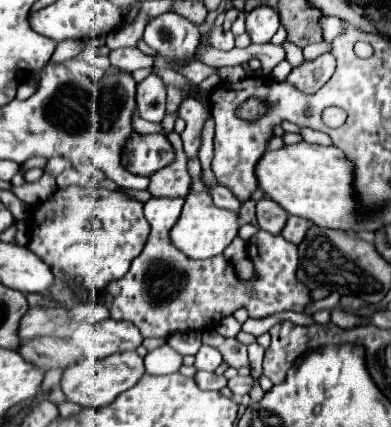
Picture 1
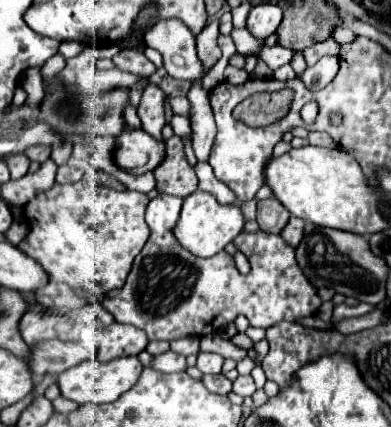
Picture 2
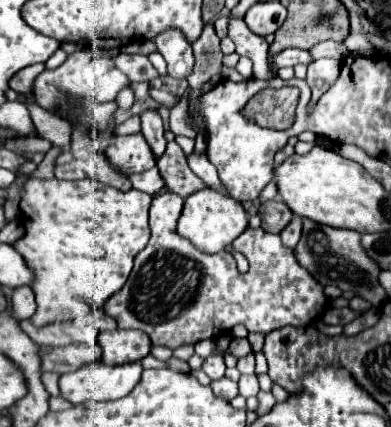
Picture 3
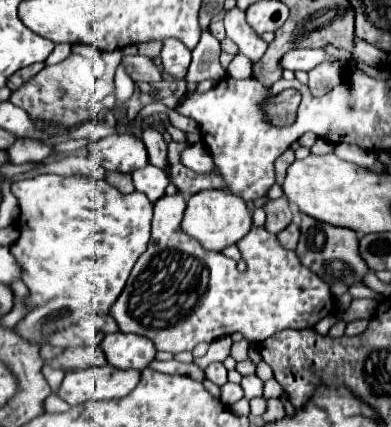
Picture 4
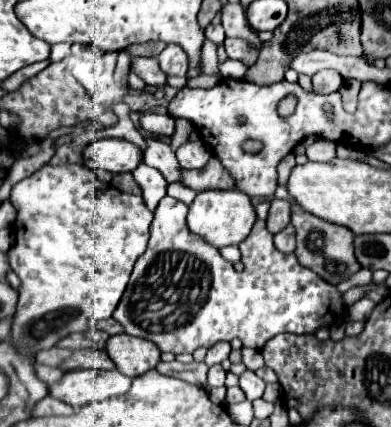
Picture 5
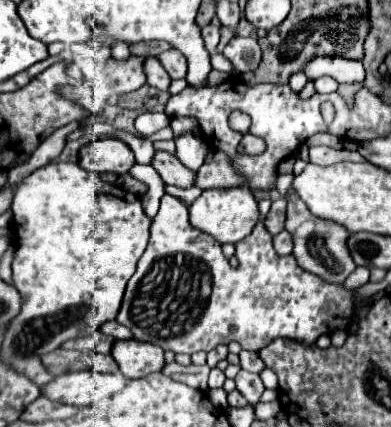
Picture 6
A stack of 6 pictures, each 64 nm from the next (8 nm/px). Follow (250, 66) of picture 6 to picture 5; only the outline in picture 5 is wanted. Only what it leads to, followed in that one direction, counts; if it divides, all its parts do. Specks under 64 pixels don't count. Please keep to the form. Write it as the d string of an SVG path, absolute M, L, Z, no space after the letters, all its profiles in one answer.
M226 38L224 40L224 46L226 46L226 54L228 58L234 58L234 60L242 60L242 62L248 62L248 60L258 60L258 50L250 48L250 44L242 38Z

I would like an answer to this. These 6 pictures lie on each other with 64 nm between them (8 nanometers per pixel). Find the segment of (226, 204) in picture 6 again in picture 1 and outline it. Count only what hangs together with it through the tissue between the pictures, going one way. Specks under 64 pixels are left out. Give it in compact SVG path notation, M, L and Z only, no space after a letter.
M190 192L186 196L182 214L170 232L170 238L174 246L190 258L212 258L216 254L222 254L224 248L238 236L238 228L238 216L234 212L214 206L208 192Z

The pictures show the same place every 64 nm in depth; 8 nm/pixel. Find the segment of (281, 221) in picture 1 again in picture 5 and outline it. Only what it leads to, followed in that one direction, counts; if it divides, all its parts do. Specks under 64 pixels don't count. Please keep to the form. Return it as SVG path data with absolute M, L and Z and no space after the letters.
M272 198L272 206L270 206L270 212L268 212L268 218L266 218L266 228L272 234L278 234L288 224L290 224L290 202Z

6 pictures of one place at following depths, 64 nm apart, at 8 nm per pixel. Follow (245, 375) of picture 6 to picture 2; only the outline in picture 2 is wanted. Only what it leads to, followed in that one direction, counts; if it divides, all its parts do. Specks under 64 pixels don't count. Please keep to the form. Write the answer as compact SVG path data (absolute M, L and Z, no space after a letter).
M238 376L234 380L234 392L240 394L240 396L252 396L256 392L256 384L252 380L252 376Z

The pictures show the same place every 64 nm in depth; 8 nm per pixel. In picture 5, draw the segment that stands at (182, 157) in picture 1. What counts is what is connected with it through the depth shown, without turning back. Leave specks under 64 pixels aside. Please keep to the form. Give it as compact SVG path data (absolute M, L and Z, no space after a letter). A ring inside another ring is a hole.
M178 120L178 122L174 124L174 134L172 134L172 148L176 150L180 144L184 144L184 142L188 140L190 132L192 132L192 122L188 122L188 124L180 124L180 120ZM212 156L212 160L200 168L200 170L184 170L184 182L188 188L202 192L202 190L232 190L236 182L232 182L232 176L228 176L228 170L220 164L218 156Z

